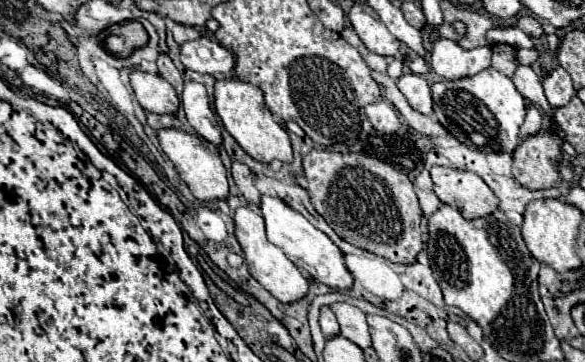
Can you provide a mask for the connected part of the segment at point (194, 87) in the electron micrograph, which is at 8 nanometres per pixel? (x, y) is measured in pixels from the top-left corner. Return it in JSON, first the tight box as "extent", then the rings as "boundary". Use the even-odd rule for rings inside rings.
{"extent":[180,82,222,146],"boundary":[[[186,82],[180,102],[184,108],[186,120],[196,130],[196,134],[202,136],[204,140],[220,146],[222,144],[220,124],[218,124],[214,110],[210,108],[206,88],[200,82]]]}

